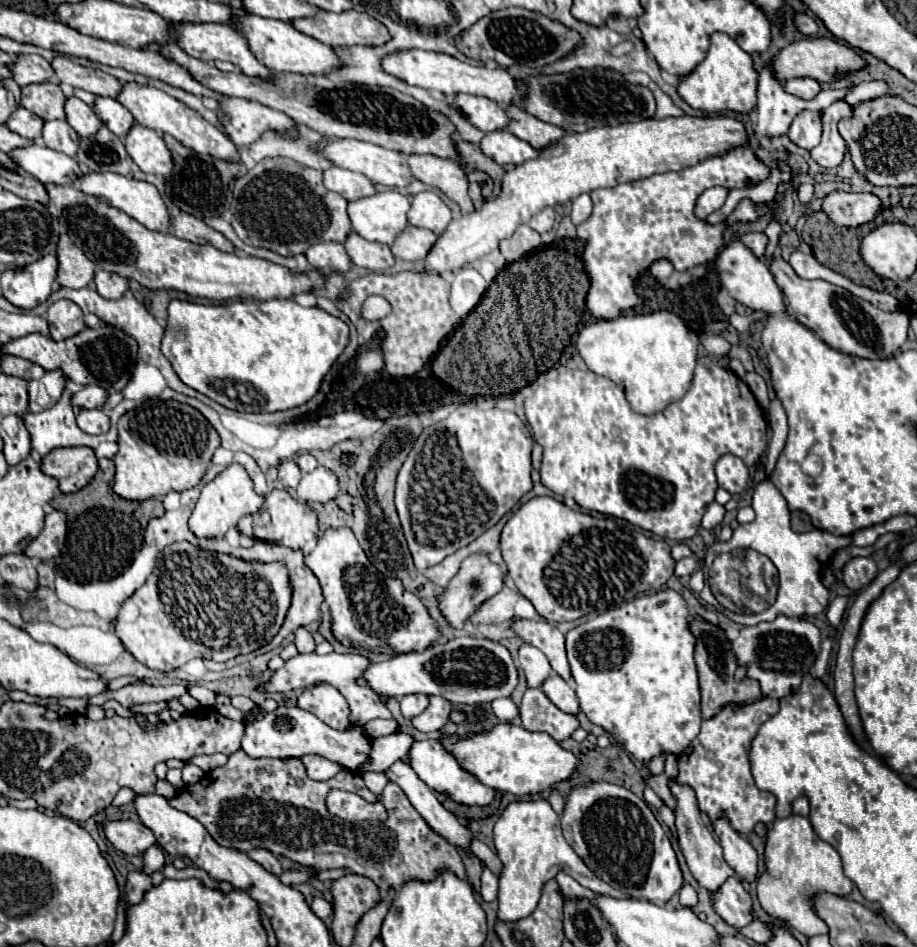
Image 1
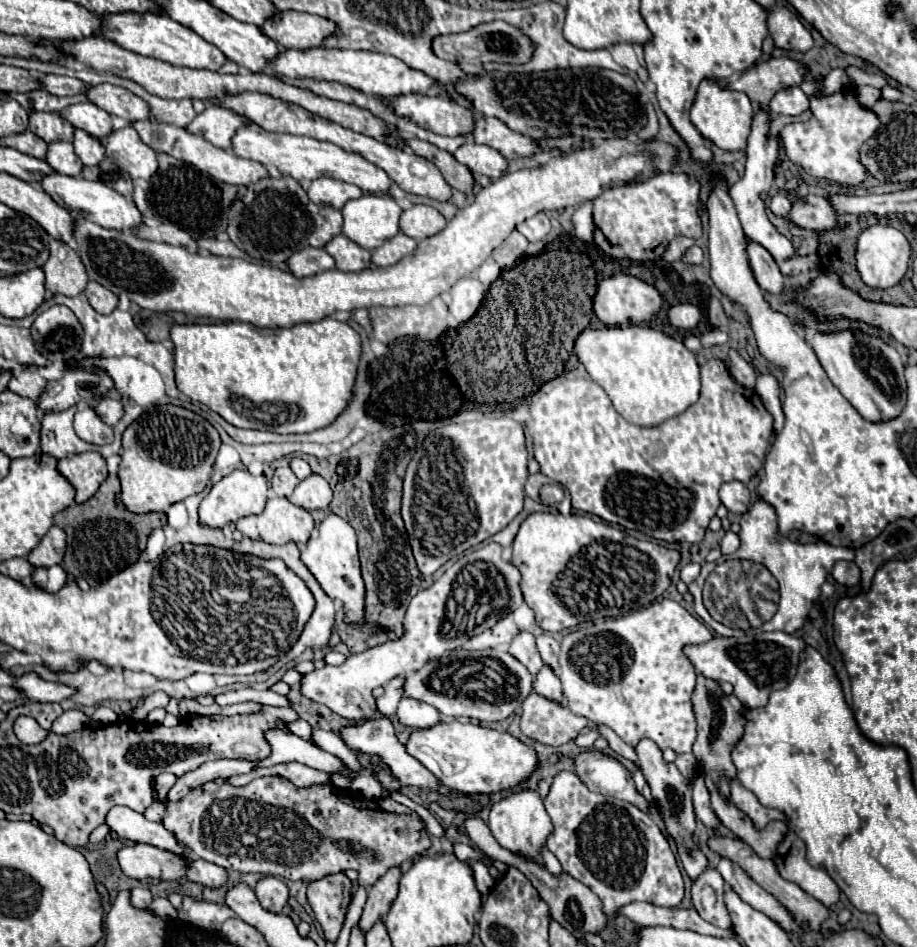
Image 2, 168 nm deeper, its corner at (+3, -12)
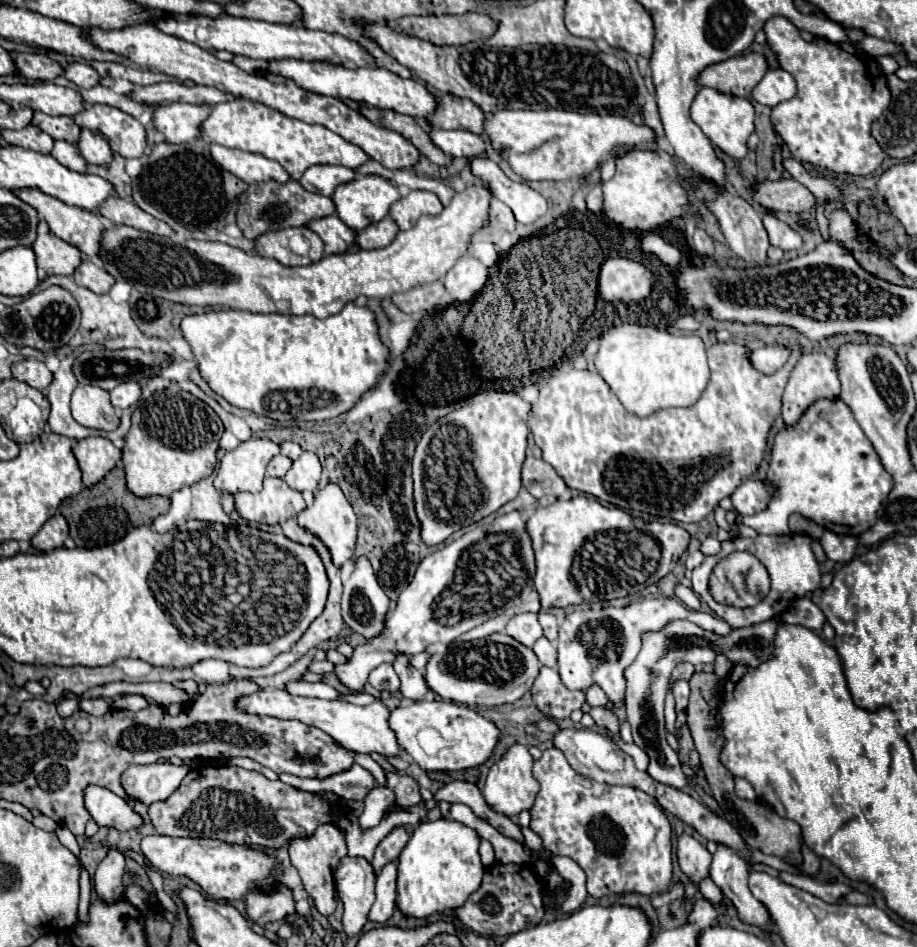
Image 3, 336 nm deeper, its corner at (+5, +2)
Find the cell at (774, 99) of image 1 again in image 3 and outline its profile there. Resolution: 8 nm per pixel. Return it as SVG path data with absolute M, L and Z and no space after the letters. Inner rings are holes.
M765 214L763 216L763 224L765 230L769 232L769 242L777 248L781 248L783 252L791 252L791 250L799 250L803 246L801 234L797 230L793 230L789 224L785 224L783 220Z

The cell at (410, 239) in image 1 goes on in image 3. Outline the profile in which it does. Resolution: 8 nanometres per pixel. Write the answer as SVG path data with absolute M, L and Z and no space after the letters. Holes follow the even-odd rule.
M385 216L381 222L377 224L371 224L359 232L355 232L357 240L355 244L361 248L361 250L375 250L375 248L385 248L393 242L393 238L397 236L399 228L397 224L393 222L391 216Z

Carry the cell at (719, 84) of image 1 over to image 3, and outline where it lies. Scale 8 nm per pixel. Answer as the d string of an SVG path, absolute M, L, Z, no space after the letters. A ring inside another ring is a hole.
M699 88L691 106L691 118L711 140L711 144L729 154L733 160L747 156L747 138L755 132L755 110L747 98L727 96L713 88Z

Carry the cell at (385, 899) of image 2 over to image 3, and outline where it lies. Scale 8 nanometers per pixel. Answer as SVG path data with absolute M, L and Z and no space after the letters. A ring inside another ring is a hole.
M393 828L377 846L375 850L375 858L373 858L373 868L375 868L375 874L379 874L379 870L387 864L387 862L393 862L399 858L403 846L407 844L409 840L409 834L405 828Z

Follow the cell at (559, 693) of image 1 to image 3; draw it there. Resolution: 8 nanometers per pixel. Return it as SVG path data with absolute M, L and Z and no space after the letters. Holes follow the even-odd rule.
M541 636L535 644L533 644L533 652L537 654L537 658L541 660L541 664L549 666L549 668L557 668L557 650L555 646L545 638Z

